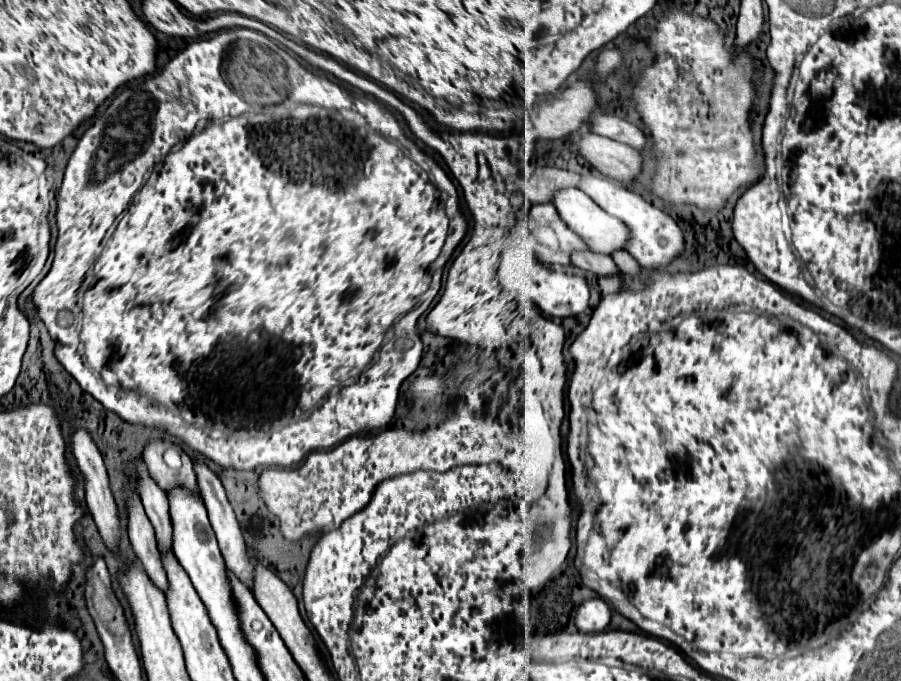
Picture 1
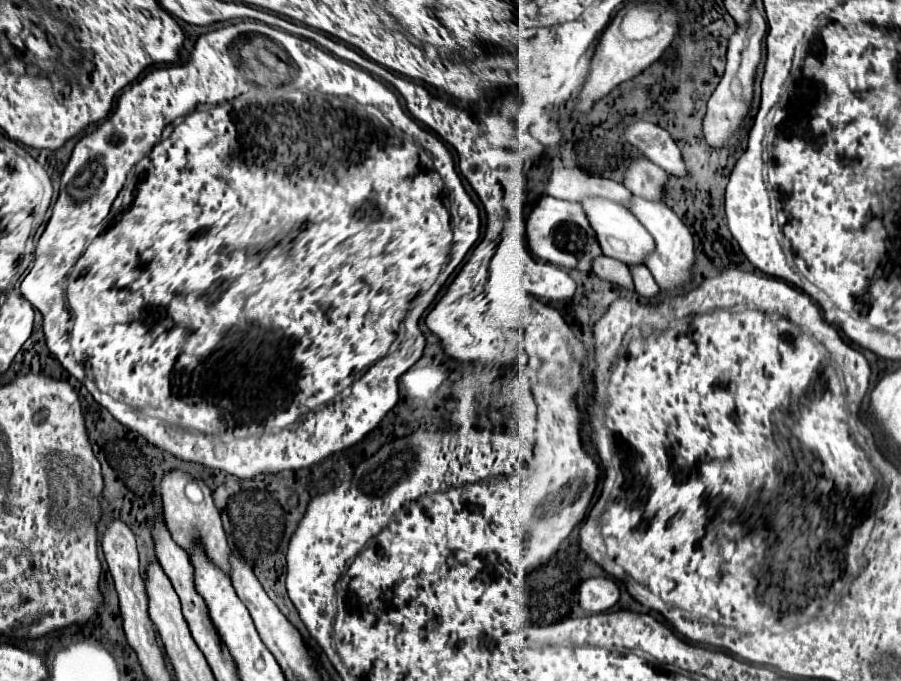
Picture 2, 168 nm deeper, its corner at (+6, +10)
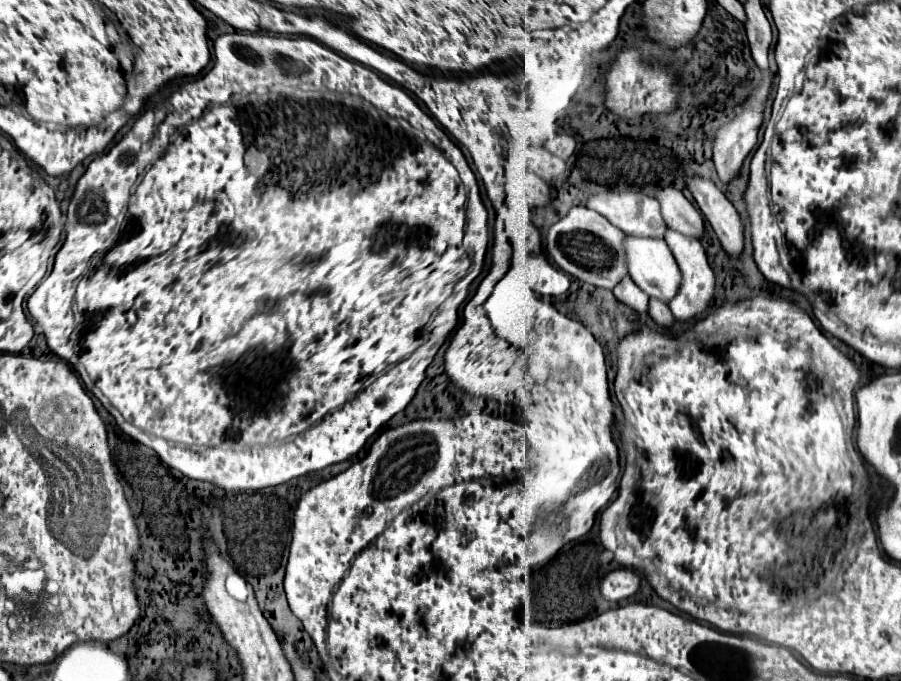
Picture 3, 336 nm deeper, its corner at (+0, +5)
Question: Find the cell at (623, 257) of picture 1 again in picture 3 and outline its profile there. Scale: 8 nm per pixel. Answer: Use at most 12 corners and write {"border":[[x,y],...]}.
{"border":[[650,299],[648,313],[660,327],[672,327],[674,315],[668,305]]}

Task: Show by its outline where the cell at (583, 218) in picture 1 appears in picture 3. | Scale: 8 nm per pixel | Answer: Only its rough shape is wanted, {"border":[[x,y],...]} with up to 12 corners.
{"border":[[626,235],[632,281],[670,303],[680,269],[664,239]]}

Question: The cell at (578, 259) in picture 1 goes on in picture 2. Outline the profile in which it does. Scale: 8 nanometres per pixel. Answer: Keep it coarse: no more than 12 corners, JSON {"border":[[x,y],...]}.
{"border":[[608,256],[592,262],[592,272],[602,280],[634,290],[624,262]]}

